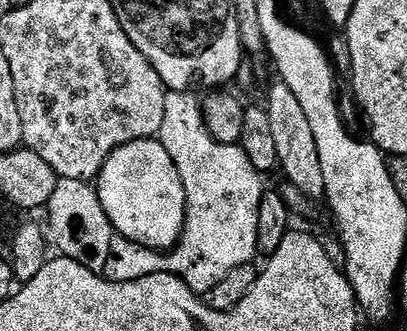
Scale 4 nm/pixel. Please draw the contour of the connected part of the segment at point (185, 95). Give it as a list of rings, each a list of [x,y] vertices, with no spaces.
[[[168,91],[166,94],[166,115],[162,117],[162,129],[158,136],[160,144],[166,149],[166,153],[170,153],[170,157],[174,161],[174,165],[178,169],[178,173],[182,177],[182,185],[186,193],[186,205],[184,206],[184,231],[180,235],[179,241],[176,242],[175,247],[171,248],[167,253],[162,251],[152,251],[148,247],[137,247],[115,234],[113,241],[110,244],[110,257],[107,258],[104,278],[117,283],[118,281],[134,281],[143,275],[150,273],[170,273],[171,275],[178,275],[184,280],[184,284],[188,286],[197,295],[207,296],[210,289],[214,289],[214,285],[218,285],[218,281],[222,281],[222,277],[226,277],[226,273],[231,273],[234,269],[238,269],[242,265],[252,263],[257,258],[256,246],[258,245],[258,215],[259,203],[266,190],[266,184],[263,183],[261,172],[254,169],[254,165],[250,165],[250,157],[246,157],[246,153],[235,143],[219,143],[214,141],[214,137],[210,137],[210,133],[204,124],[204,108],[201,100],[195,94],[186,91]]]

